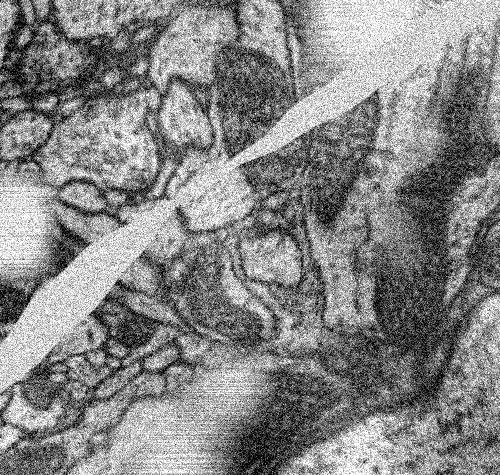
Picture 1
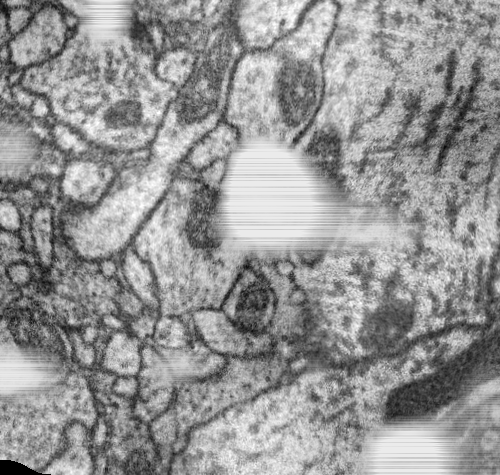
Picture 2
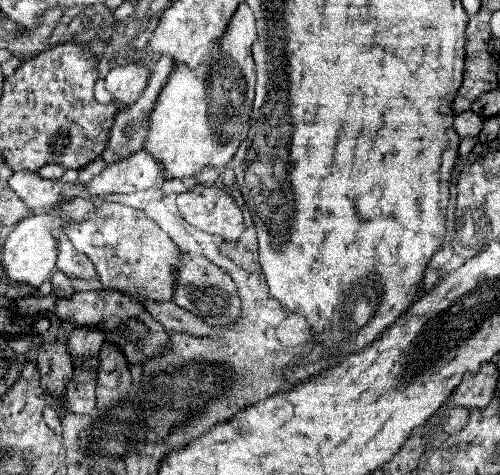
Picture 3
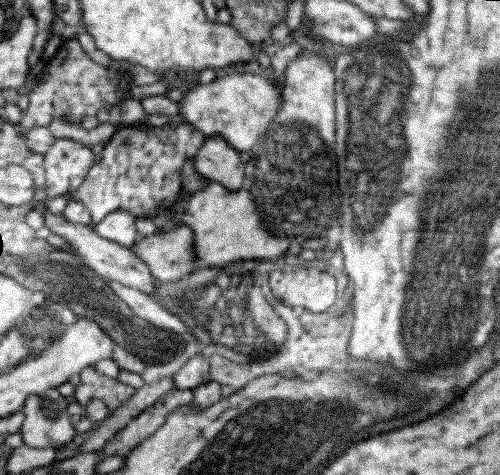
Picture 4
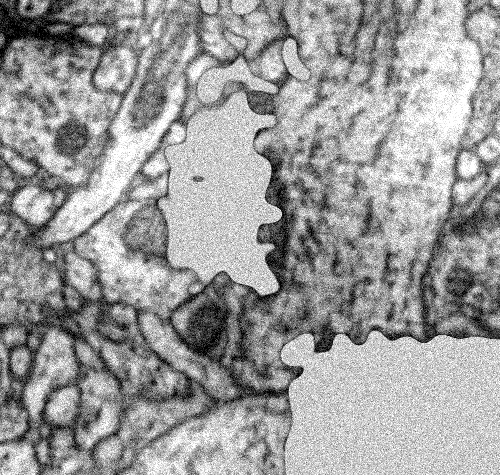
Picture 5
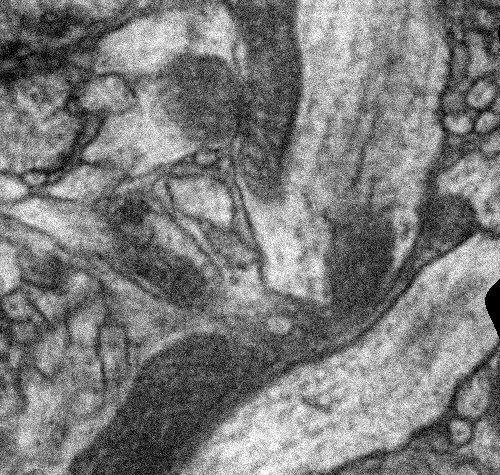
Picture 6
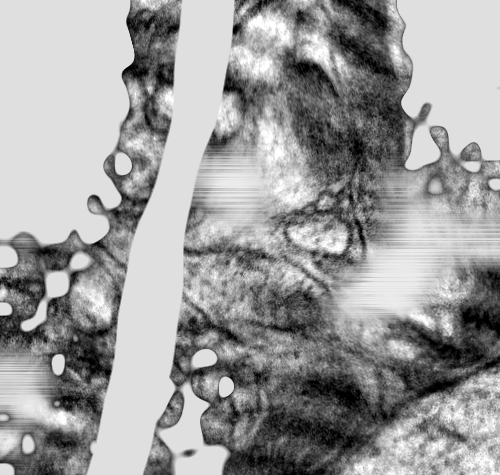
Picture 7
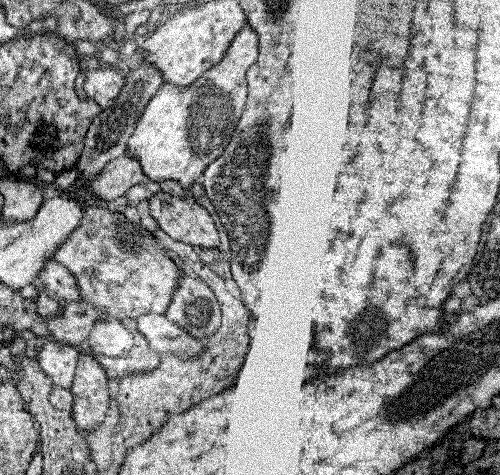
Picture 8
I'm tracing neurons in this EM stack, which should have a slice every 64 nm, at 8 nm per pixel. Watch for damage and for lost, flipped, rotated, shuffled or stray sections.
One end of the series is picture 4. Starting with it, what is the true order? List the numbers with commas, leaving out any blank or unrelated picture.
4, 1, 6, 7, 3, 8, 2, 5

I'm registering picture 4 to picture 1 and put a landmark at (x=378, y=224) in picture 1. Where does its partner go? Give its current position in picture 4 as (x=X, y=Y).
(x=408, y=260)

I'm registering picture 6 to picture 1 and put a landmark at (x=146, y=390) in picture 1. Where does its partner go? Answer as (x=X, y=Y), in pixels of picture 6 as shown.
(x=83, y=365)

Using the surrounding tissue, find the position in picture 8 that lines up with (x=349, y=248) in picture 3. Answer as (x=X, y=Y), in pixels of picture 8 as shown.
(x=366, y=268)

